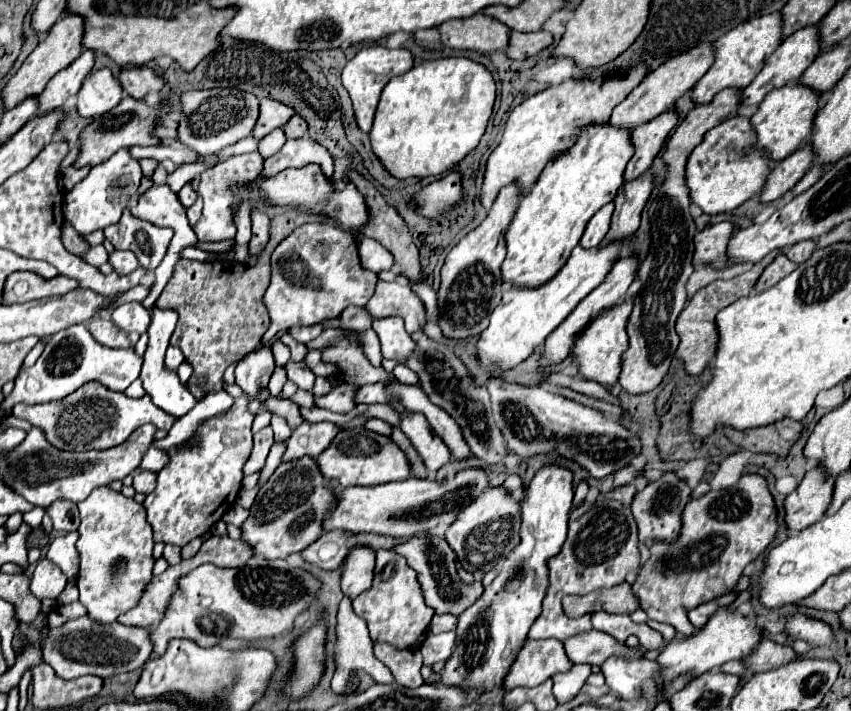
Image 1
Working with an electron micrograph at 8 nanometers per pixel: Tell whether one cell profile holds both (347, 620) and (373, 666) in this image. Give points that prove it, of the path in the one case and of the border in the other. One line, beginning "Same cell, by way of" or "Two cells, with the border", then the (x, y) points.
Same cell, by way of (352, 645)

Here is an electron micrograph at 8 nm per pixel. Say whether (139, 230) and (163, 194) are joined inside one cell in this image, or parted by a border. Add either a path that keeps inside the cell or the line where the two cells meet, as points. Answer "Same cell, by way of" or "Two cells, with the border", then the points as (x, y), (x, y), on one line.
Two cells, with the border (130, 210), (134, 216), (154, 224), (154, 226), (168, 227), (173, 230), (173, 238), (168, 246), (166, 255), (162, 263), (154, 271)

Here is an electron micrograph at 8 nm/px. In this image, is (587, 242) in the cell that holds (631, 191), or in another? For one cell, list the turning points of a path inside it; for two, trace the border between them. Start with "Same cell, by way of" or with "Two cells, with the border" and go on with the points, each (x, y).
Two cells, with the border (601, 245), (602, 240), (604, 240), (604, 238), (608, 235), (608, 232), (610, 231), (612, 216), (615, 210), (614, 201)

